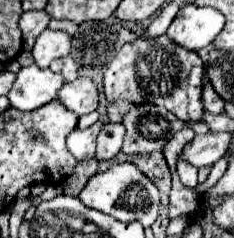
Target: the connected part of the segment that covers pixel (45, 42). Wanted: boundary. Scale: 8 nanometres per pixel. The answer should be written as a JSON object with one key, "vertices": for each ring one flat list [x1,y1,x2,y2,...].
{"vertices":[[45,29,33,47,33,57,35,57,35,65,39,65,41,69,49,67,49,63,53,59,65,57,71,53,71,35,67,35,65,31,53,31,53,29]]}

